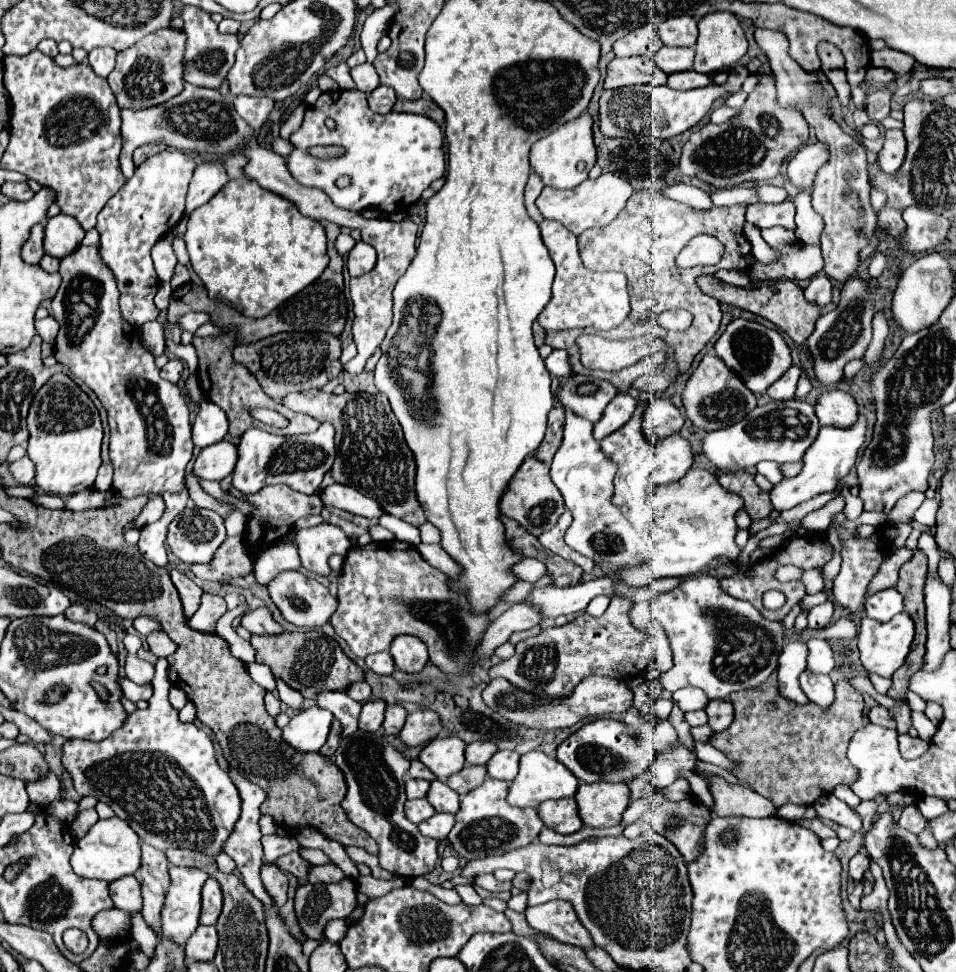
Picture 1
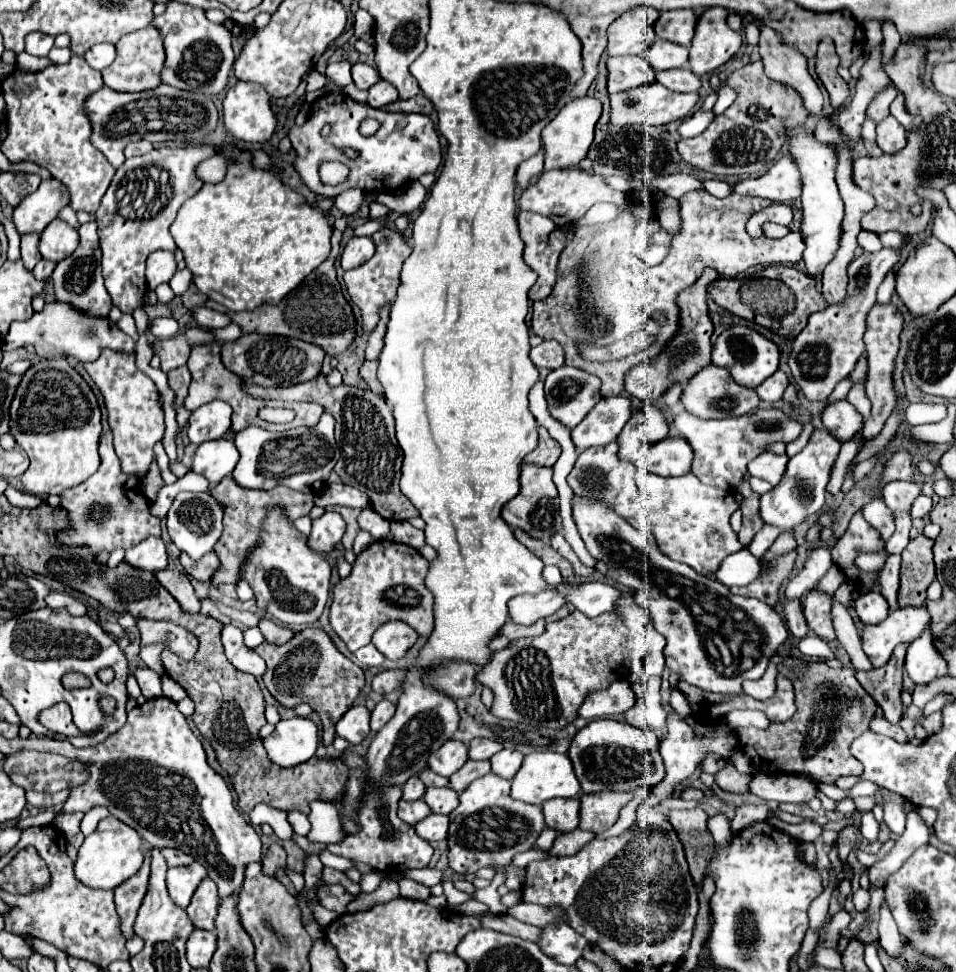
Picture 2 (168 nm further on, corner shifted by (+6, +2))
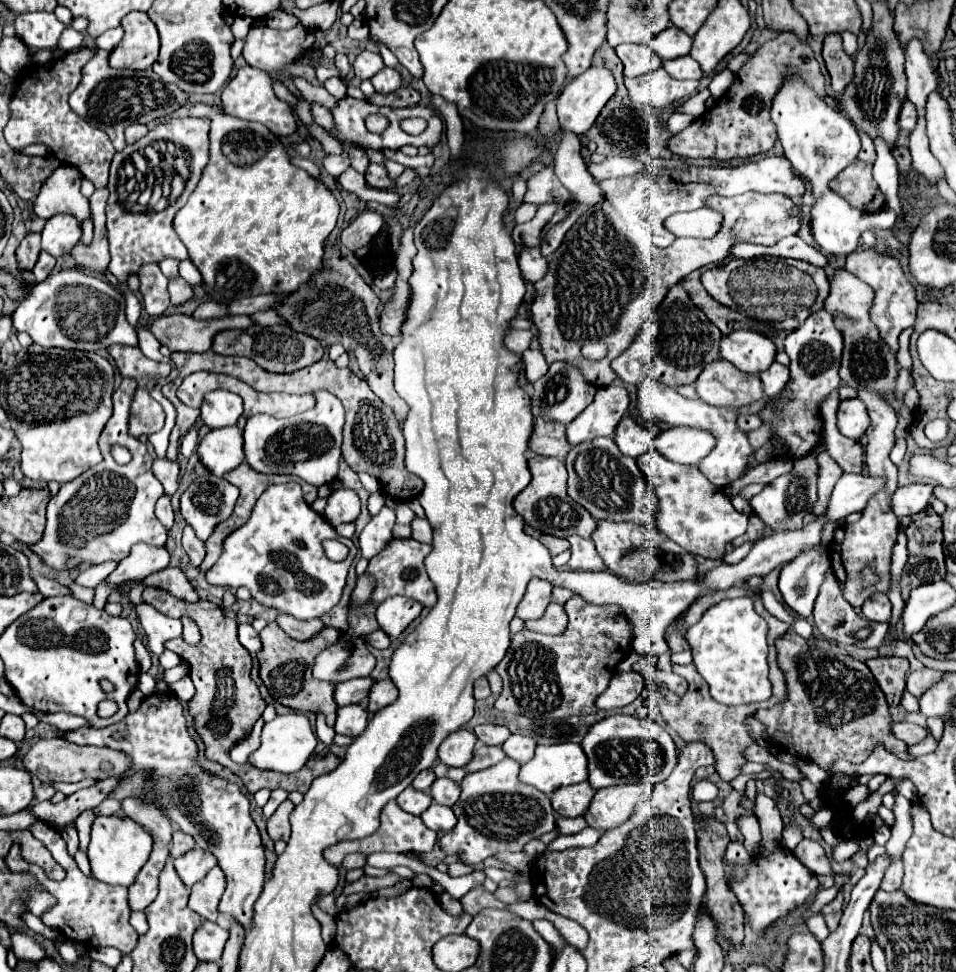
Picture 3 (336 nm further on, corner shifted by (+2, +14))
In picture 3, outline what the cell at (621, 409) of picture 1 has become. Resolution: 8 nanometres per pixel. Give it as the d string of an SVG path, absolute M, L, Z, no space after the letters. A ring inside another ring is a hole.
M623 386L597 388L595 400L567 426L571 446L597 436L611 436L629 408L629 392Z

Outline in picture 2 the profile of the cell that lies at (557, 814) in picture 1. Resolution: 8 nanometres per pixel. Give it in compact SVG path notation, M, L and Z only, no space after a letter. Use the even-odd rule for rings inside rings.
M553 798L543 804L545 822L557 832L571 832L579 826L579 800L577 798Z

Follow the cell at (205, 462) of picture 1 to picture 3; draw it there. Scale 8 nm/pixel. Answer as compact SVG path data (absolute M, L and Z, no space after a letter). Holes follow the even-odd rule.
M237 426L209 430L199 442L197 454L215 476L223 476L243 462L243 432Z

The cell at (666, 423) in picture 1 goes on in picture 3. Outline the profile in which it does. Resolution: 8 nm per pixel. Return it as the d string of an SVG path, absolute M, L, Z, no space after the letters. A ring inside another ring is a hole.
M625 416L621 420L621 426L617 426L617 430L615 430L615 442L617 442L619 450L631 458L639 458L647 450L651 450L653 438L655 436L647 430L647 426L641 426L631 416Z

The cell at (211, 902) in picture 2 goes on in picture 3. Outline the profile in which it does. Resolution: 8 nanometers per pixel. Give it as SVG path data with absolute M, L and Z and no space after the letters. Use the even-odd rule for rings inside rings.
M215 866L201 882L191 888L189 908L195 910L201 918L215 922L217 920L217 906L225 888L225 874L219 866Z

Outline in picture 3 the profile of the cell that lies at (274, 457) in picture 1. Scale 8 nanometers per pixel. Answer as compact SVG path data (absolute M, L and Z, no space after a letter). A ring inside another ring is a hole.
M315 392L317 406L291 416L277 420L269 414L255 414L247 418L245 424L245 462L263 474L295 474L301 480L323 486L335 480L337 466L341 458L341 428L345 422L345 410L341 400L329 392Z

